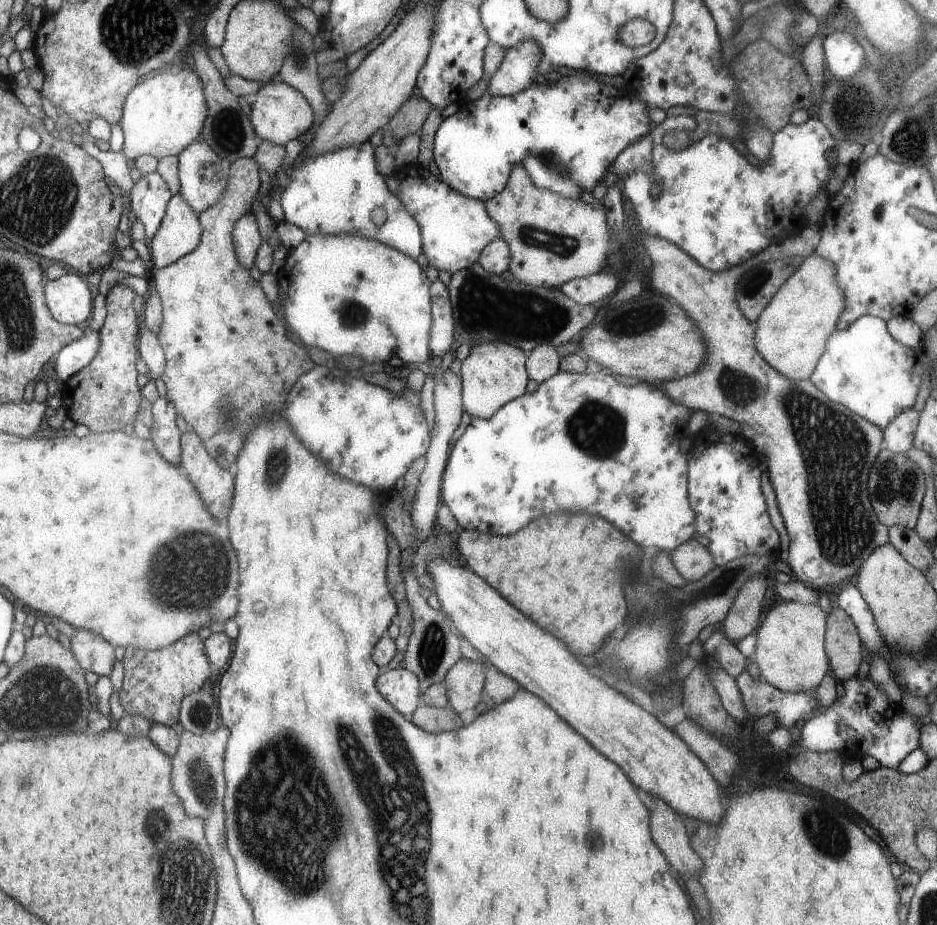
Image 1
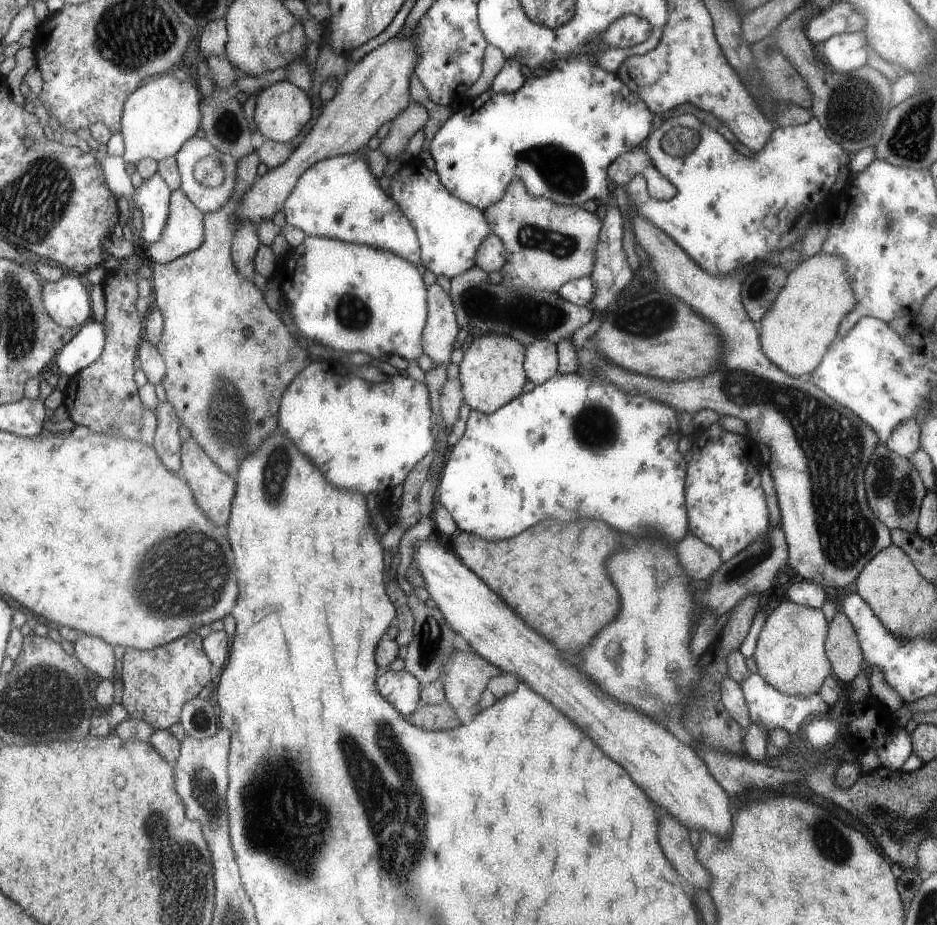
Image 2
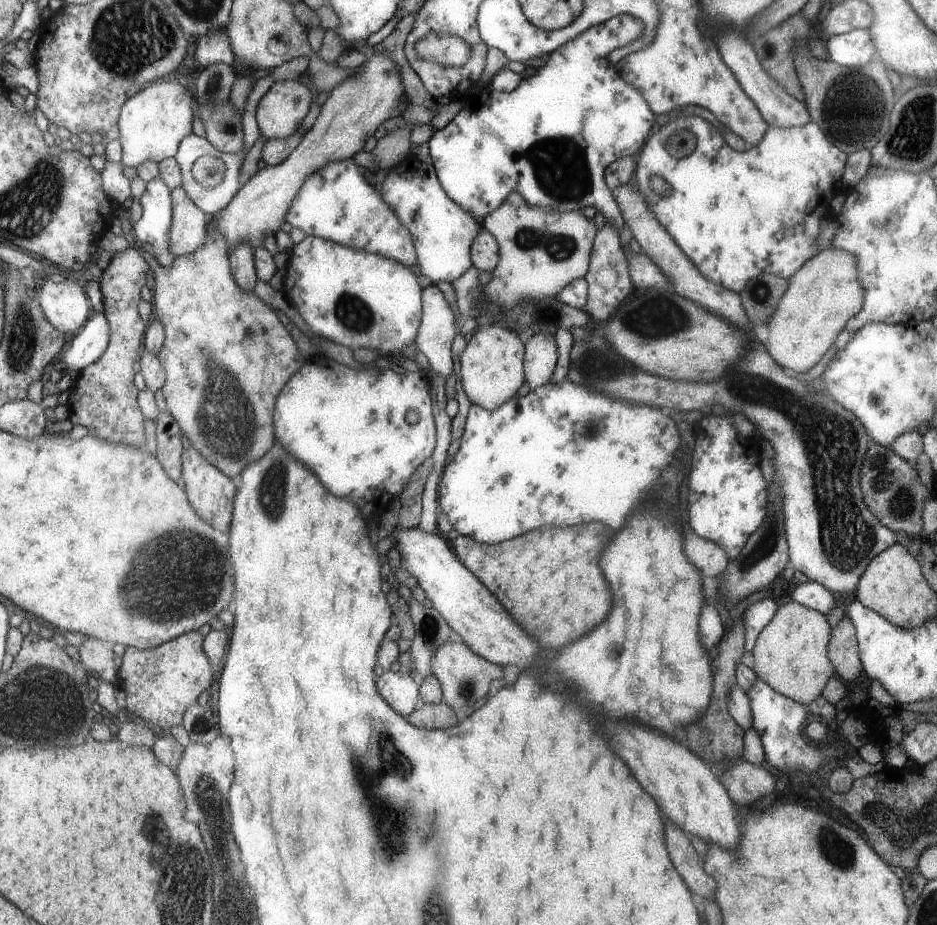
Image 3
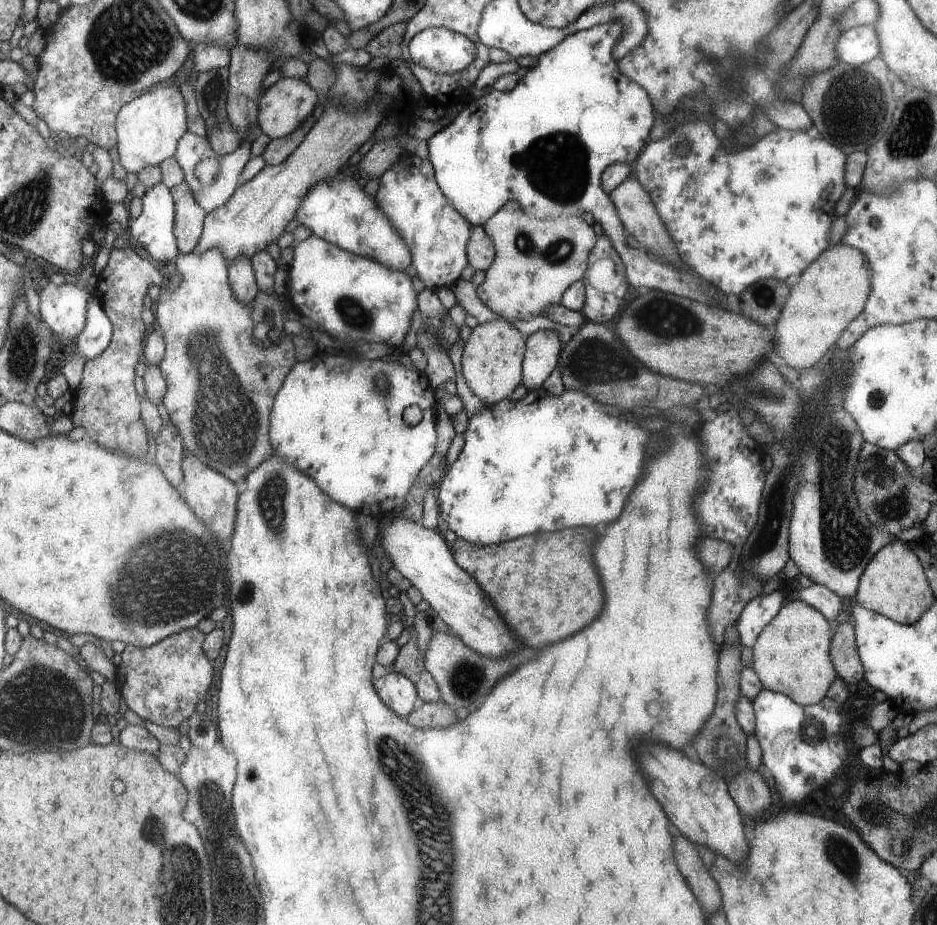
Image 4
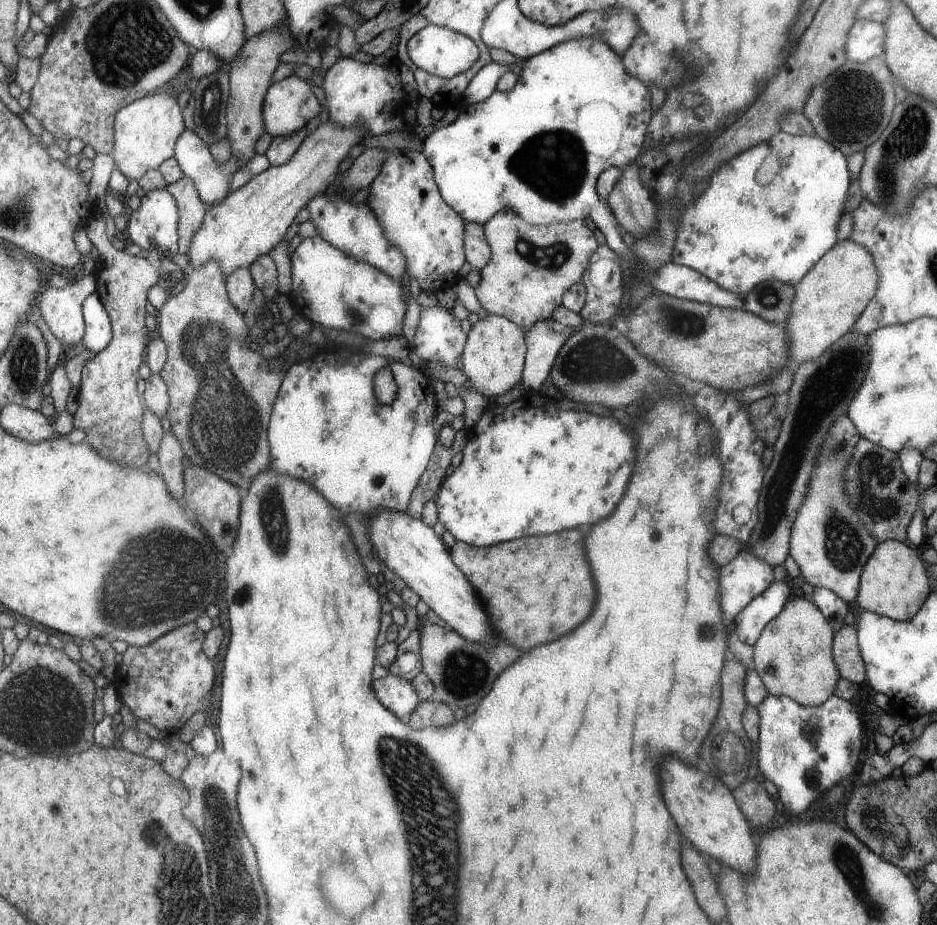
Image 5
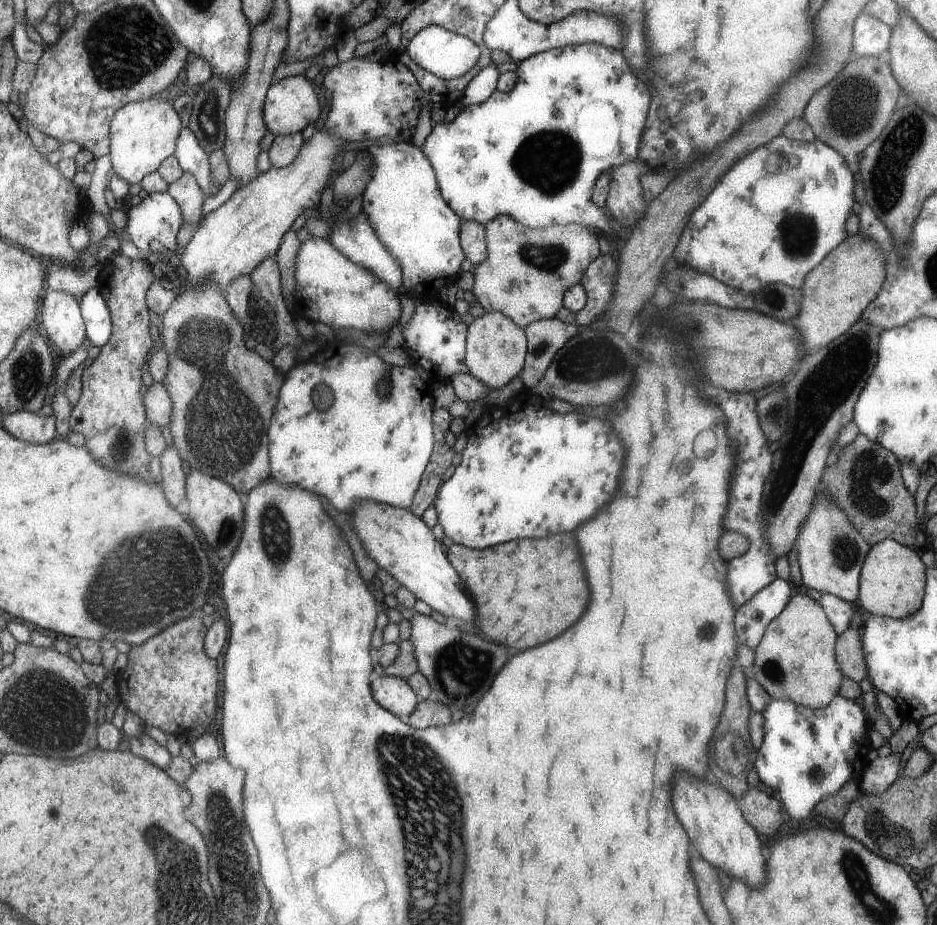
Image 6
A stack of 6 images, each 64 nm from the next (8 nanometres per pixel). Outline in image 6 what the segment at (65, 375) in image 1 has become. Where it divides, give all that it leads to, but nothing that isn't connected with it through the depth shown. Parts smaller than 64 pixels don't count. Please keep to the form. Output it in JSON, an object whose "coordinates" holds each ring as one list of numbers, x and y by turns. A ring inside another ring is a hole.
{"coordinates":[[98,286,85,293,81,306,89,344,102,349,111,340,113,321,109,306]]}

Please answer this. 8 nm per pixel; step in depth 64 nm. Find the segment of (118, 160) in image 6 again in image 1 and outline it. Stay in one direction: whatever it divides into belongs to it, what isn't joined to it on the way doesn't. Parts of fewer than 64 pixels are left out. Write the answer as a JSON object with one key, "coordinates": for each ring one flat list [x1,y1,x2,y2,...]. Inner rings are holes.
{"coordinates":[[181,65,177,74,157,72,135,85,123,105,123,156,135,160,142,154,160,159,178,155,202,132,207,116,205,87,193,70]]}

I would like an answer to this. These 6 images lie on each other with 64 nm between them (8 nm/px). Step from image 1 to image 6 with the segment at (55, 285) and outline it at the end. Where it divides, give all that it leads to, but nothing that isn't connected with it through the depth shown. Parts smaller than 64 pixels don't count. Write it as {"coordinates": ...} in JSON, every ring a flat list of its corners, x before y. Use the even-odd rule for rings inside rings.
{"coordinates":[[47,289,43,293,40,327,42,327,49,342,58,348,60,356,72,354,88,339,81,301,69,292]]}

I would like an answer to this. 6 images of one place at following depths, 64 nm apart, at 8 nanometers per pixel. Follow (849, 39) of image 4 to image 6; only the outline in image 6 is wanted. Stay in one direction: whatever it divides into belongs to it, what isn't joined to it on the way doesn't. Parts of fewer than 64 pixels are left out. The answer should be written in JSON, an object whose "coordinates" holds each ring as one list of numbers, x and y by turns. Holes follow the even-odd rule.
{"coordinates":[[861,12,854,21,853,48,851,58,861,56,878,56,888,48,891,30,886,23,875,16]]}

